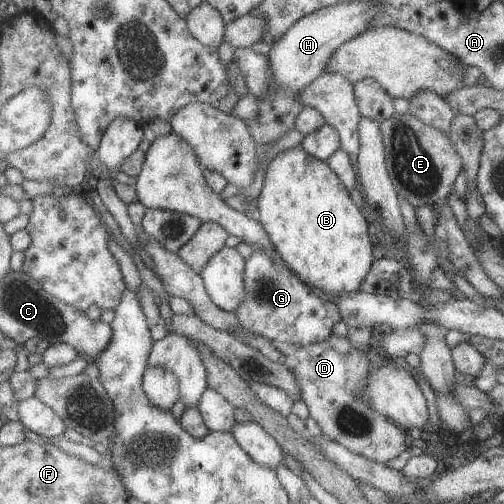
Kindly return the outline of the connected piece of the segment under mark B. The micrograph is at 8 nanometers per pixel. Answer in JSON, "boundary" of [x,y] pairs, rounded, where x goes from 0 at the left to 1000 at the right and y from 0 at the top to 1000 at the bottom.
{"boundary":[[[599,284],[565,296],[530,325],[522,373],[510,393],[512,437],[534,462],[567,524],[605,563],[641,573],[649,583],[685,585],[712,577],[746,518],[732,440],[704,409],[690,371],[651,319],[613,306]]]}

